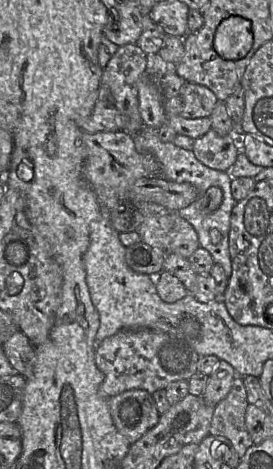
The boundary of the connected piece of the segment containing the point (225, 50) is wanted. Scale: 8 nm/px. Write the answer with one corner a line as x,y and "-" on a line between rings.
230,16
224,19
216,29
214,49
226,60
244,58
253,46
253,30
248,19

